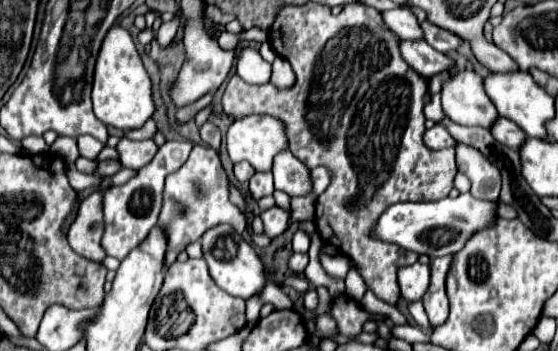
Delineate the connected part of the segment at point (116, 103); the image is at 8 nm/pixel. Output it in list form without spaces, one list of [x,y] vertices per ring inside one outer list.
[[[117,23],[113,25],[113,29],[109,29],[109,35],[105,35],[105,41],[101,45],[101,55],[97,57],[91,101],[93,101],[93,113],[97,115],[99,121],[123,131],[141,127],[155,111],[151,99],[151,79],[141,63],[141,57],[133,45],[129,31]]]

